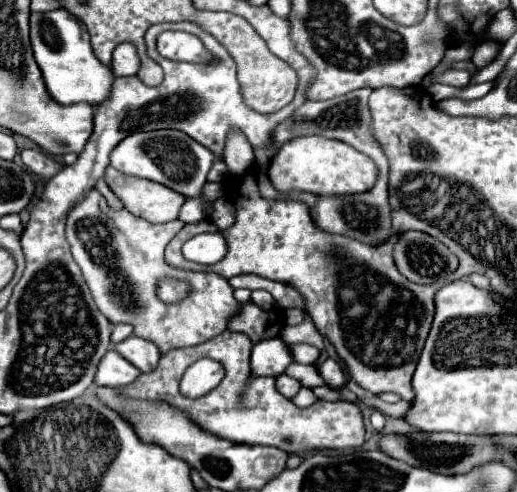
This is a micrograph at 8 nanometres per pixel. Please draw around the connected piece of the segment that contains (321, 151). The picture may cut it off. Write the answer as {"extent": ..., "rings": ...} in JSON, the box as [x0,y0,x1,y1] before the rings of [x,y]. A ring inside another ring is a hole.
{"extent":[270,136,376,195],"rings":[[[306,136],[286,143],[278,151],[278,155],[270,161],[270,179],[280,191],[300,189],[319,195],[340,195],[348,191],[368,191],[376,181],[376,167],[366,155],[360,155],[360,151],[348,147],[346,143]],[[300,163],[304,163],[304,171],[300,171]]]}

